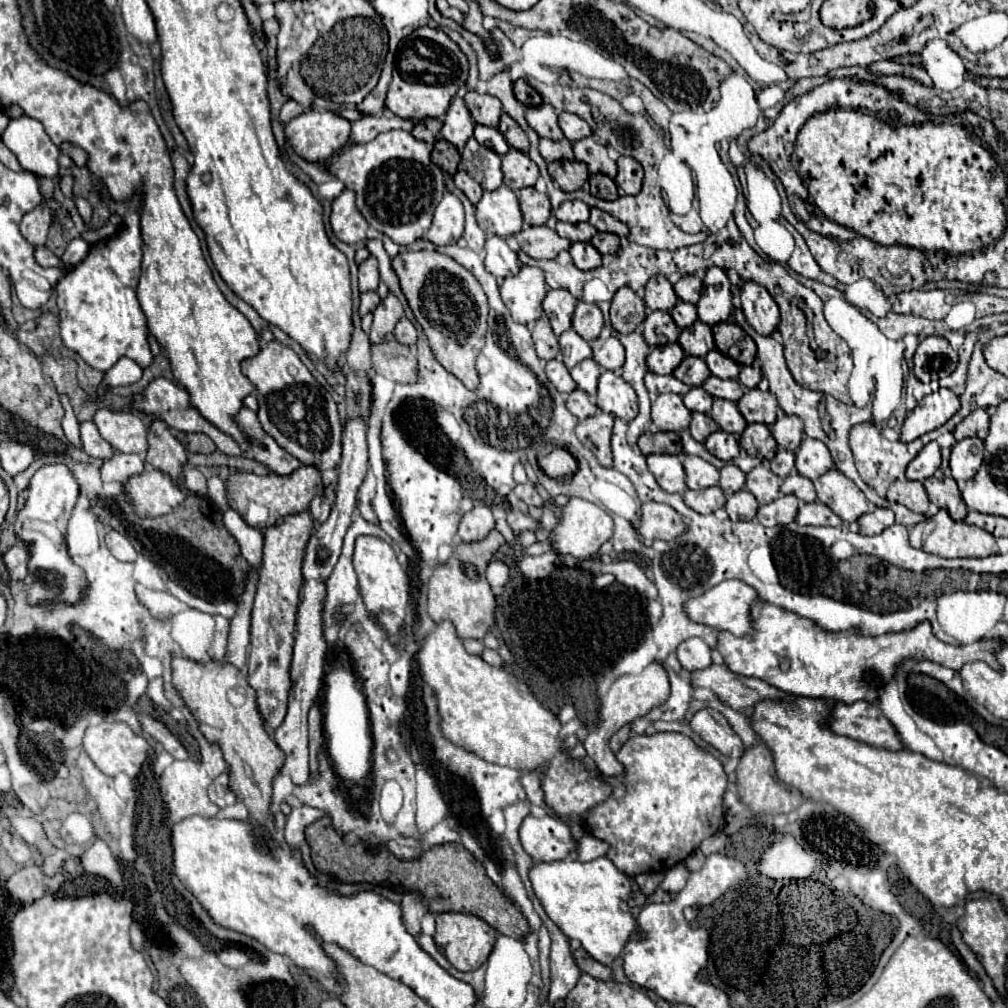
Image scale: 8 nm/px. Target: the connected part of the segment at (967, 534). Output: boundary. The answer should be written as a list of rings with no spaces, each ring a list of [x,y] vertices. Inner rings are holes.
[[[938,510],[932,520],[936,522],[936,528],[922,542],[922,550],[930,554],[942,558],[982,558],[998,552],[990,532],[952,520],[946,510]]]

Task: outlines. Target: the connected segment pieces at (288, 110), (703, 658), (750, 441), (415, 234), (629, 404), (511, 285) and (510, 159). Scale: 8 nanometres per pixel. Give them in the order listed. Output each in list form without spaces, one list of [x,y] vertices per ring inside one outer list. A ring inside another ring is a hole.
[[[288,100],[288,102],[282,106],[282,110],[280,110],[280,118],[282,118],[282,122],[290,122],[292,118],[296,118],[296,116],[302,114],[302,112],[304,112],[304,108],[302,108],[298,102]]]
[[[688,638],[676,648],[676,654],[686,672],[704,670],[712,666],[712,648],[702,638]]]
[[[748,424],[742,432],[740,446],[748,452],[748,456],[770,460],[776,454],[776,440],[772,438],[766,424]]]
[[[392,130],[378,134],[368,144],[348,146],[338,154],[336,178],[356,192],[356,206],[372,228],[408,246],[426,236],[432,214],[444,194],[442,170],[430,158],[432,146],[418,142],[410,132]]]
[[[604,370],[598,380],[596,404],[600,410],[628,422],[634,420],[638,414],[638,398],[634,388],[622,376],[616,376],[608,370]]]
[[[522,266],[520,274],[504,278],[500,292],[502,300],[506,302],[516,322],[530,324],[544,316],[542,300],[548,292],[548,286],[542,270],[532,266]]]
[[[510,148],[508,154],[502,156],[502,172],[504,172],[504,184],[514,192],[526,186],[534,186],[538,178],[538,166],[534,166],[528,154],[514,148]]]

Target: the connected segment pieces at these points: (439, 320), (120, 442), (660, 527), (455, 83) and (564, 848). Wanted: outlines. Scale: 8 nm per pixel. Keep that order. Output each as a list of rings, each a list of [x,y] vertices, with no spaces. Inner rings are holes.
[[[404,252],[392,258],[392,262],[400,278],[402,292],[430,342],[434,358],[468,390],[476,390],[480,386],[476,356],[484,346],[488,316],[486,294],[480,282],[464,266],[440,252]]]
[[[98,408],[94,412],[94,424],[102,438],[118,452],[144,454],[146,452],[146,426],[135,412],[116,412],[112,408]]]
[[[646,502],[640,514],[640,536],[650,540],[676,540],[686,532],[684,518],[668,504]]]
[[[422,26],[398,44],[394,78],[390,82],[384,106],[400,118],[410,120],[440,118],[446,114],[452,98],[456,96],[458,88],[466,84],[466,80],[468,58],[460,50],[460,46],[454,40],[450,40],[442,30]]]
[[[530,814],[522,822],[522,846],[536,862],[558,862],[574,856],[570,852],[578,850],[580,842],[560,818],[534,818]]]

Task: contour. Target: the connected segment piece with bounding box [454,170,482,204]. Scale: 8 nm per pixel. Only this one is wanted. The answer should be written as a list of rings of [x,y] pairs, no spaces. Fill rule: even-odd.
[[[458,170],[458,174],[454,174],[454,182],[466,194],[466,198],[472,204],[480,202],[480,198],[482,198],[482,186],[476,180],[472,180],[464,170]]]

